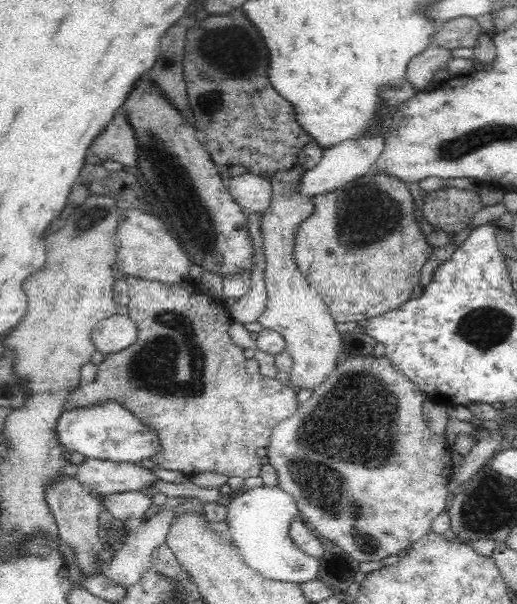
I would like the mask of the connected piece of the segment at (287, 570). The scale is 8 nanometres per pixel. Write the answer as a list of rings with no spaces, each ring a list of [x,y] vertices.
[[[278,484],[243,490],[237,492],[226,508],[228,531],[225,536],[231,539],[253,570],[270,580],[300,585],[317,578],[320,560],[296,548],[285,536],[286,526],[299,515],[294,497],[289,492],[282,490]]]

